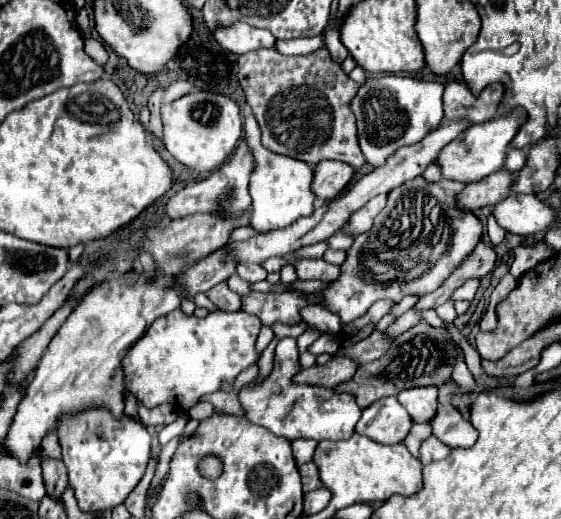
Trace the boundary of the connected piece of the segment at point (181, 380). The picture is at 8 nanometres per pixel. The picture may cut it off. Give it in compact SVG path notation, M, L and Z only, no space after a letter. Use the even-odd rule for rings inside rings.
M175 309L157 319L139 339L139 343L135 343L123 357L127 389L139 399L141 405L149 409L171 403L173 407L189 411L203 395L217 393L223 383L233 385L241 371L257 365L259 353L255 349L255 341L259 329L261 321L243 311L215 311L205 319L199 319ZM235 343L239 347L235 347Z

